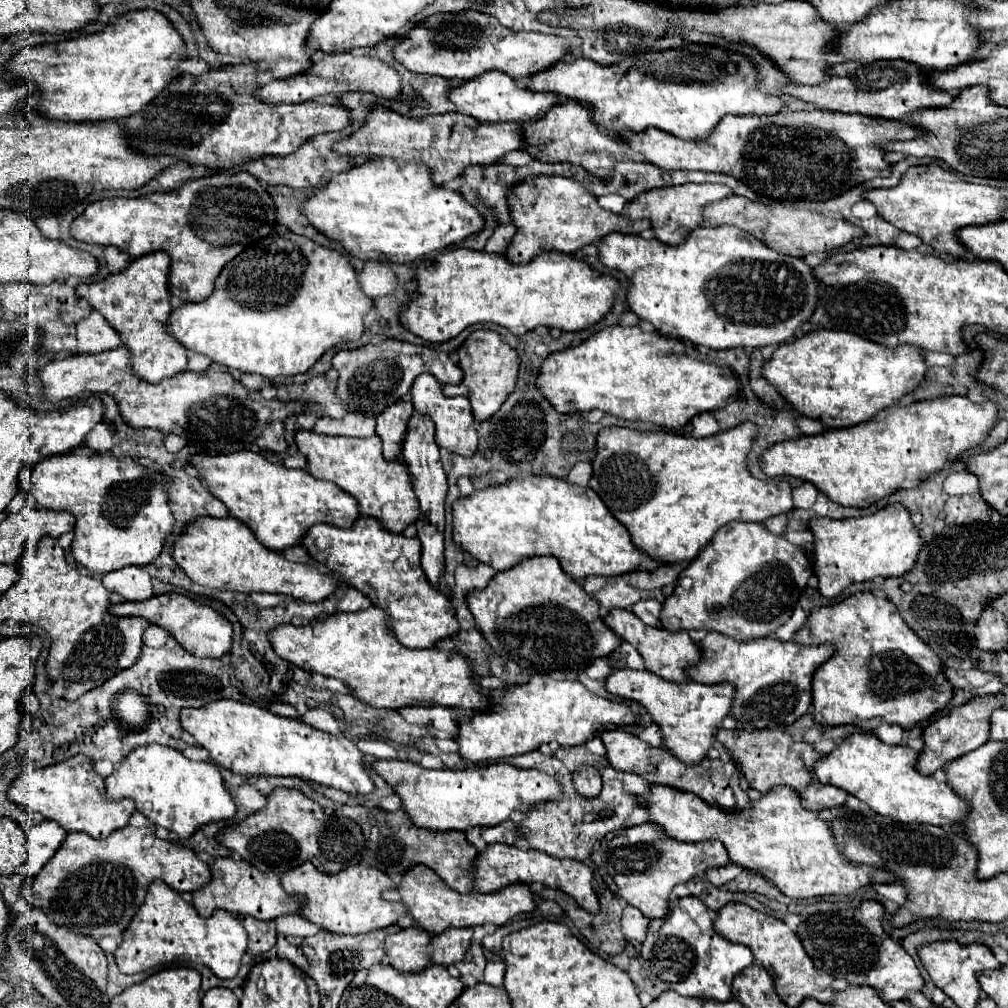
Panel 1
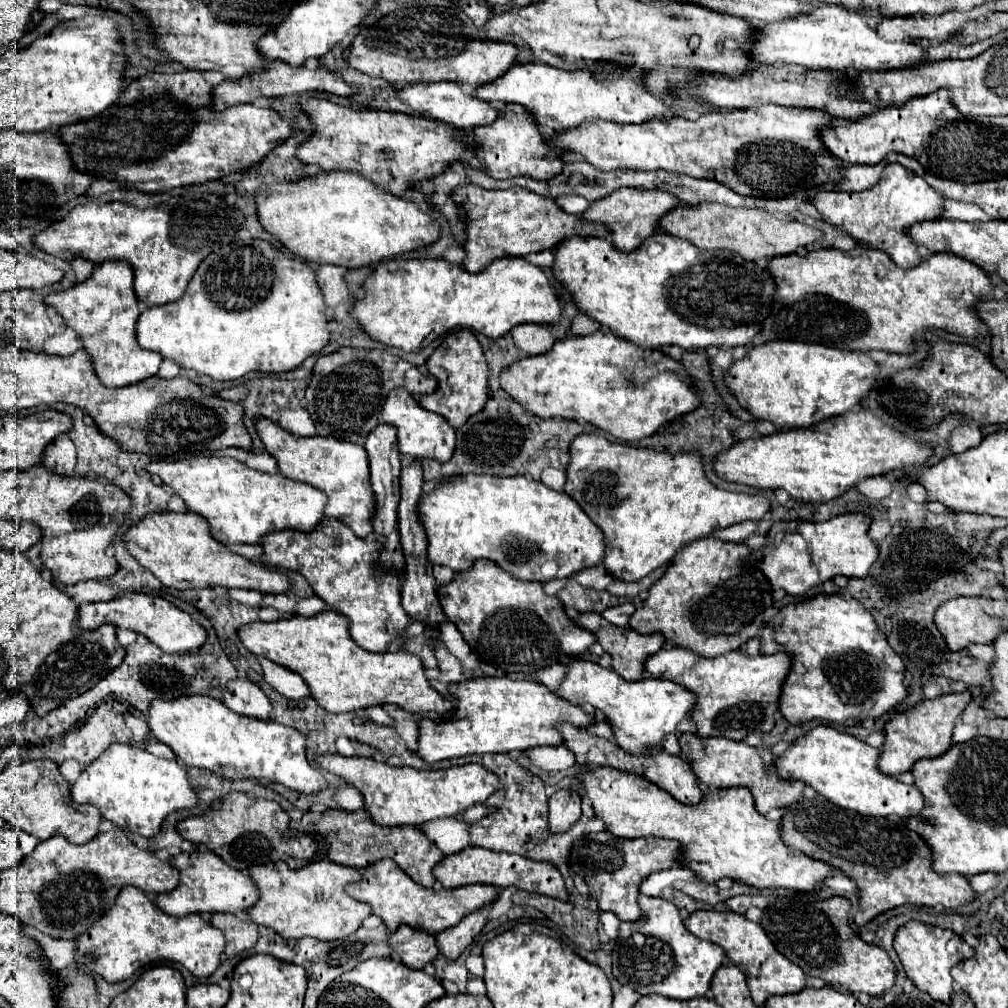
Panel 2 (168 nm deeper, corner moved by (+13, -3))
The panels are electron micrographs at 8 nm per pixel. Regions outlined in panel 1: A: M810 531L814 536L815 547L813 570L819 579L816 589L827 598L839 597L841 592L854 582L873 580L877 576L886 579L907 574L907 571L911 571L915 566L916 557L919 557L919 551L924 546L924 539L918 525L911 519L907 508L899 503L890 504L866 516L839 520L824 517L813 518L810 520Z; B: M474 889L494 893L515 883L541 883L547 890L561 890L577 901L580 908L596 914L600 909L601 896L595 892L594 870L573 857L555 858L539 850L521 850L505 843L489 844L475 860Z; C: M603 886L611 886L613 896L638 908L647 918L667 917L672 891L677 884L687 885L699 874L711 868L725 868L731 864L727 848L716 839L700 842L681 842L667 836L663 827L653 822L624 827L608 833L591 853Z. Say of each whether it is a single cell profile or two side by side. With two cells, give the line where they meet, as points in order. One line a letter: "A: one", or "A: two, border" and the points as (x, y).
A: one
B: one
C: one

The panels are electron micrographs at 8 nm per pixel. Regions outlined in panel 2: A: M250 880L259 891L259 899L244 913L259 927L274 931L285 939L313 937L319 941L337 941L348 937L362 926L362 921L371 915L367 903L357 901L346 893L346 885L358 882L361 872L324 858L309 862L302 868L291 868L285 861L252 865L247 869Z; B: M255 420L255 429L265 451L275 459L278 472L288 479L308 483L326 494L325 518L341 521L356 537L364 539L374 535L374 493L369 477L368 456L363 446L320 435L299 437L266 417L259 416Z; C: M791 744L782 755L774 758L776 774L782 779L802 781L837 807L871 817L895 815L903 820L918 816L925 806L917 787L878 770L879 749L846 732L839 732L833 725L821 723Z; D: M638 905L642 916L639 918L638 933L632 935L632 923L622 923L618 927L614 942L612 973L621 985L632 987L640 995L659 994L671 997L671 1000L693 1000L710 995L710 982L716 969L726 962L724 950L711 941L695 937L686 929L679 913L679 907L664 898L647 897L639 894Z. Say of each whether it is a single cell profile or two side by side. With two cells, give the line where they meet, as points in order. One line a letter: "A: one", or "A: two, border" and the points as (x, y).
A: one
B: one
C: one
D: one

